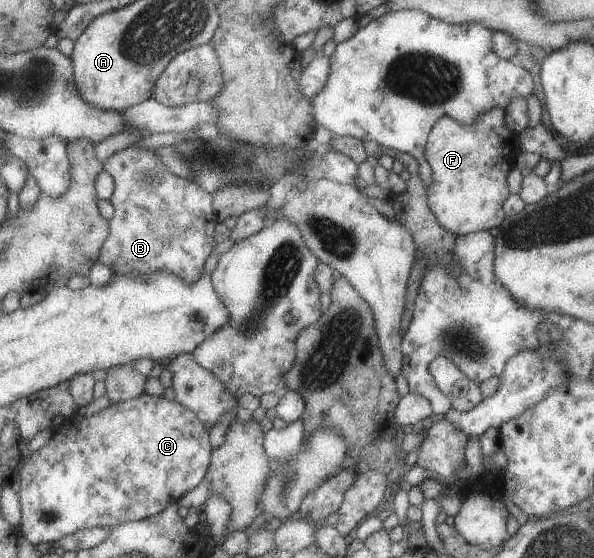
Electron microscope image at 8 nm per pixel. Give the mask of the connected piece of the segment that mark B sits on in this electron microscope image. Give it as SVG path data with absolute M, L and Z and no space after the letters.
M136 144L108 157L105 169L115 179L115 192L111 200L116 213L109 220L111 232L101 249L99 261L118 275L144 277L156 271L170 271L192 285L198 283L205 274L206 261L215 249L215 235L220 221L212 194L204 191L197 182L172 173L154 151L156 148L146 149Z

